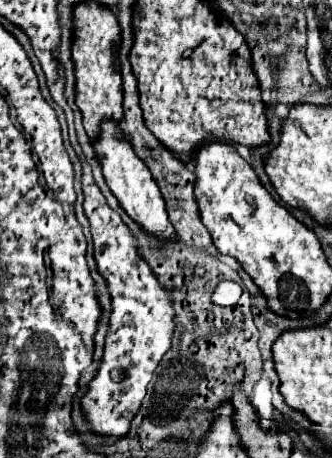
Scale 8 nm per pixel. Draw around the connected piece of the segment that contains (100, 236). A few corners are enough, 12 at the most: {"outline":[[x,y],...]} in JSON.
{"outline":[[83,163],[95,261],[113,297],[105,357],[81,407],[127,435],[171,347],[175,309]]}

